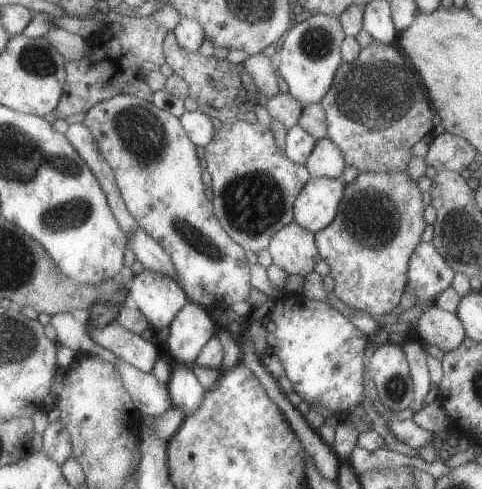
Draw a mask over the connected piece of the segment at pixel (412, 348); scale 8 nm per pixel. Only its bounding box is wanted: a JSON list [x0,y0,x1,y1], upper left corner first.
[401,341,429,412]

